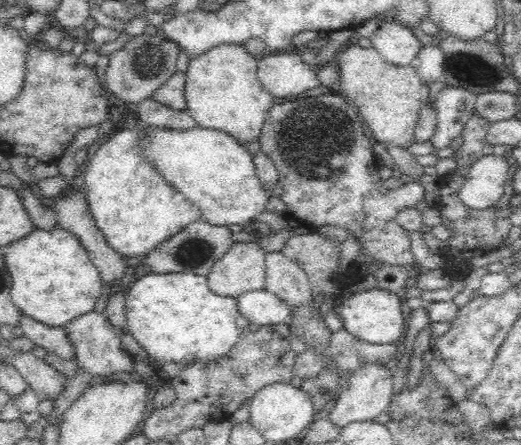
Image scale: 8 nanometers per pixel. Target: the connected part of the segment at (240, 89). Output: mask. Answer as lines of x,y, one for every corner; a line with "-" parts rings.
222,43
189,60
184,93
188,113
197,127
234,136
245,148
249,143
260,140
266,116
277,100
260,84
257,59
248,53
244,45

